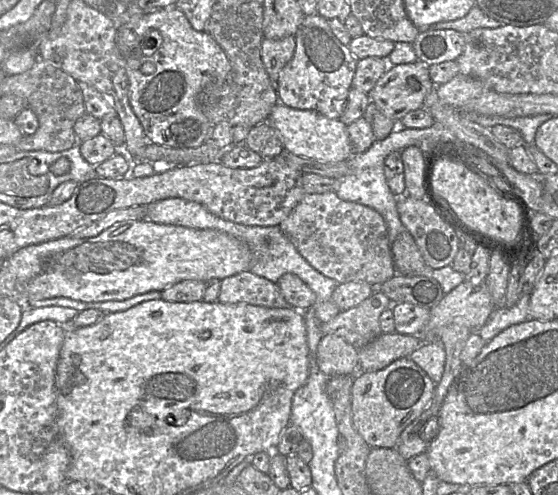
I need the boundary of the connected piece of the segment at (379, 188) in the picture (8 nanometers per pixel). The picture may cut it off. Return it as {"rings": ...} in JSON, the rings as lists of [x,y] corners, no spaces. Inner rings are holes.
{"rings":[[[438,122],[423,129],[404,128],[398,125],[387,137],[376,140],[367,150],[362,153],[354,153],[348,159],[349,172],[345,176],[336,179],[333,192],[342,200],[360,203],[379,212],[387,224],[388,234],[392,244],[393,240],[402,231],[407,229],[401,222],[397,211],[398,197],[392,193],[385,178],[385,158],[394,151],[402,151],[411,145],[425,146],[428,142],[438,138],[456,140],[451,132]]]}

